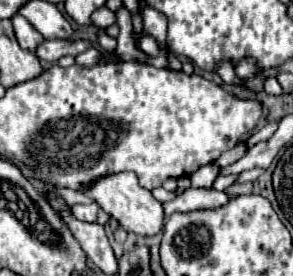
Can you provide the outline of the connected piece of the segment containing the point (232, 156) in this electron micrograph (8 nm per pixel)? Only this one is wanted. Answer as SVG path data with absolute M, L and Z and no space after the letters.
M240 141L234 149L230 149L230 151L222 153L222 155L214 161L214 165L216 165L216 167L226 167L226 165L230 165L230 163L238 161L244 153L246 153L246 145L244 145L244 141Z

